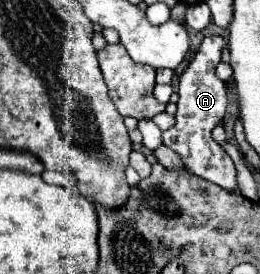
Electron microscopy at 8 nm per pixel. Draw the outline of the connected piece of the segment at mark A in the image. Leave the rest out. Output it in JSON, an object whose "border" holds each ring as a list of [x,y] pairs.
{"border":[[[222,35],[204,37],[188,69],[180,75],[180,89],[178,89],[180,99],[178,99],[178,111],[176,111],[176,125],[162,133],[162,143],[182,159],[184,167],[190,173],[218,187],[234,191],[236,167],[230,155],[212,139],[212,129],[222,121],[226,113],[226,81],[218,79],[216,75],[216,65],[222,61],[224,47],[226,47],[226,39]]]}

